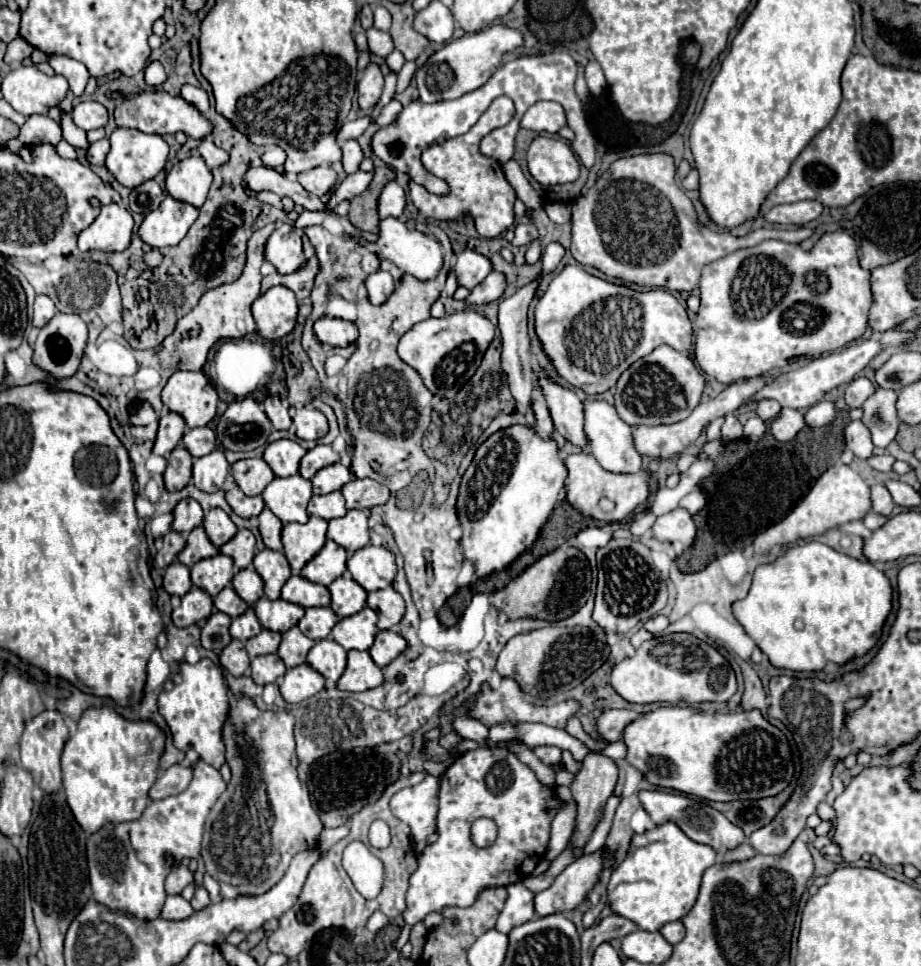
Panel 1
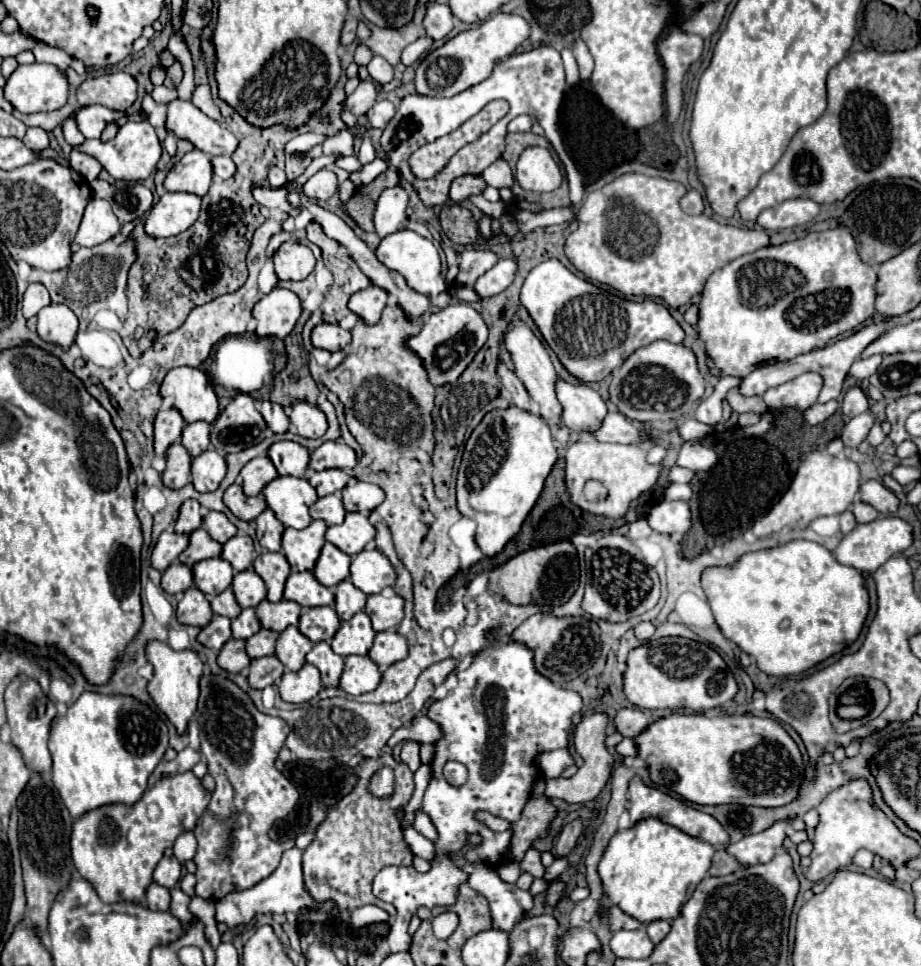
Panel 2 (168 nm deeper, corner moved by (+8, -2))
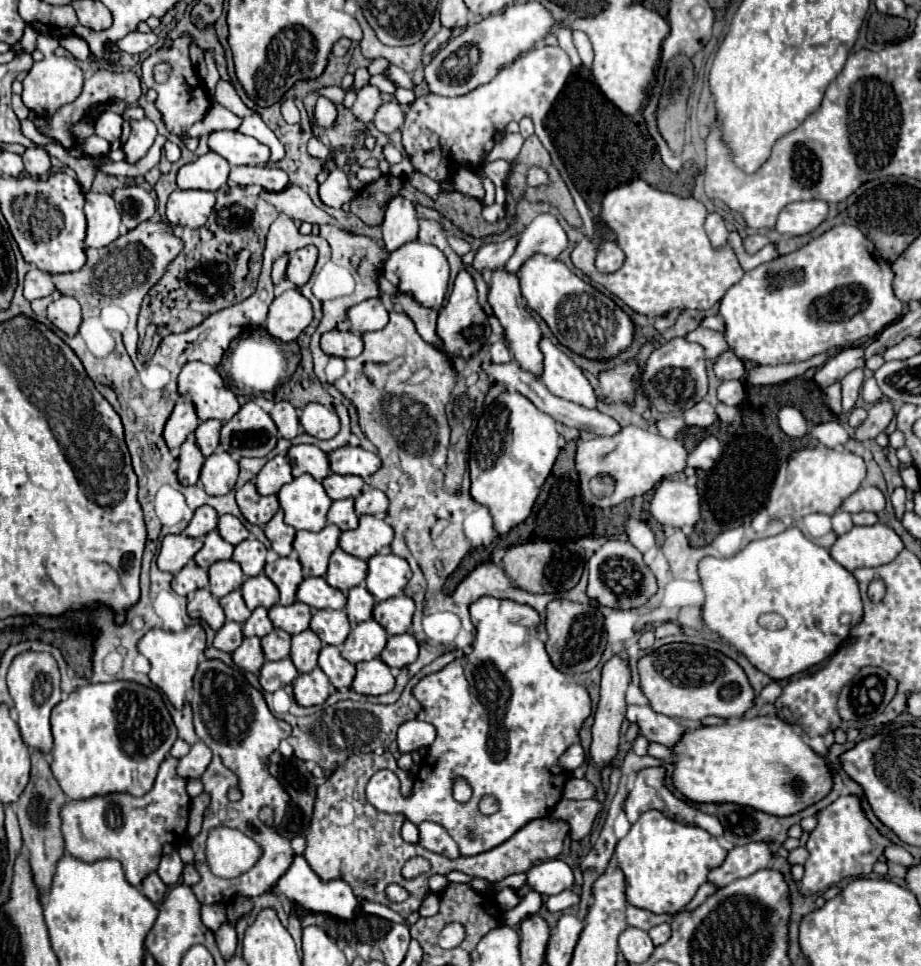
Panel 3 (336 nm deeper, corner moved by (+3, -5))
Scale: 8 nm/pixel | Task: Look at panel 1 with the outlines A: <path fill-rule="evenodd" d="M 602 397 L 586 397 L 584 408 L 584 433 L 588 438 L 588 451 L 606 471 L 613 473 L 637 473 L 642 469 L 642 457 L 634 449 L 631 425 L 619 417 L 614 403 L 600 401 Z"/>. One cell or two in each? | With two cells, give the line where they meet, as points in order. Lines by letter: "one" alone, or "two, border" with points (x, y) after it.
A: one

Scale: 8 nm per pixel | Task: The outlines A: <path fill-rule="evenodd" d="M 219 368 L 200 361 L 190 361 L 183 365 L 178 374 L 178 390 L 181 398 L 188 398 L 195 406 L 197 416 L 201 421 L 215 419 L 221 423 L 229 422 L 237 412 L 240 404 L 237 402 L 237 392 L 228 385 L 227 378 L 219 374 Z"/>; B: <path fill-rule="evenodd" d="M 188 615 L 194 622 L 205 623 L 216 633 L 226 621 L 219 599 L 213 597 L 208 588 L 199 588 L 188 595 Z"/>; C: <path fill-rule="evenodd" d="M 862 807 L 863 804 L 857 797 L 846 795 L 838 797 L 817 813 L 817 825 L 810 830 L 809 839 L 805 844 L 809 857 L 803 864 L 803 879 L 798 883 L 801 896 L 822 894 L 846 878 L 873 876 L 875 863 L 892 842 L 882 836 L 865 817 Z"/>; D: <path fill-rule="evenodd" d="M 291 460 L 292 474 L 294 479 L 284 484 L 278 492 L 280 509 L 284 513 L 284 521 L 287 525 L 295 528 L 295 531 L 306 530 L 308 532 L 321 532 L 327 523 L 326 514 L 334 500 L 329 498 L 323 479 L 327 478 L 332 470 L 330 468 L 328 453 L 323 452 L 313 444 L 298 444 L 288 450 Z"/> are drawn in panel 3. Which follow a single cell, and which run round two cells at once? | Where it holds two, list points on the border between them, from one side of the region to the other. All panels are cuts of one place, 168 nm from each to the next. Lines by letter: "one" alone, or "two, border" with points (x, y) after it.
A: one
B: one
C: one
D: two, border (294, 477), (303, 473), (310, 473), (321, 482)

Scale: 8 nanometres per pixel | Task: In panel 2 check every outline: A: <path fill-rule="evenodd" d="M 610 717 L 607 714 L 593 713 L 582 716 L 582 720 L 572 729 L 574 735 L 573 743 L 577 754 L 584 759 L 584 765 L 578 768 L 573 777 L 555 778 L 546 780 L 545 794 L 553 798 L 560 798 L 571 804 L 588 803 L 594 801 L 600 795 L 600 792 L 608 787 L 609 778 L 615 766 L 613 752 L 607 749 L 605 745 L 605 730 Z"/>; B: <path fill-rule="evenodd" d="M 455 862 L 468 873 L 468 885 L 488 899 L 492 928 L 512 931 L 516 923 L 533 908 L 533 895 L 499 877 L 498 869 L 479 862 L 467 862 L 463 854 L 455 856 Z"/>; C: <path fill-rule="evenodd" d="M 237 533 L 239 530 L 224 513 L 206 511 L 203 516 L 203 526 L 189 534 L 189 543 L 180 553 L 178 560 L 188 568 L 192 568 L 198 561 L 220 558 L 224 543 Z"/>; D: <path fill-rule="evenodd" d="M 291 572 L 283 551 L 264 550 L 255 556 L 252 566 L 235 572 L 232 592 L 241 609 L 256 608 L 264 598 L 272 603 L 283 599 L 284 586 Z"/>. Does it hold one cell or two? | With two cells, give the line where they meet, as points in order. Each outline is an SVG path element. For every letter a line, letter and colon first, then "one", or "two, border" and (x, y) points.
A: one
B: one
C: two, border (203, 525), (203, 528), (222, 545)
D: two, border (252, 566), (265, 585), (265, 597)

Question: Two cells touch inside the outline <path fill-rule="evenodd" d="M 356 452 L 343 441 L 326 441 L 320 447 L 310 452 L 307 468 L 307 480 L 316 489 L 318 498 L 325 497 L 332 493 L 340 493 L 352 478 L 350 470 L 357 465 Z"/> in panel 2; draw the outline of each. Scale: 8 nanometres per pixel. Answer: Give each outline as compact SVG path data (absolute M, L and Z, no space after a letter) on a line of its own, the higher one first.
M326 441L310 452L307 473L323 469L352 470L357 465L356 452L343 441Z
M336 468L323 469L323 471L315 471L307 475L307 480L316 489L318 498L340 493L351 478L350 471Z

